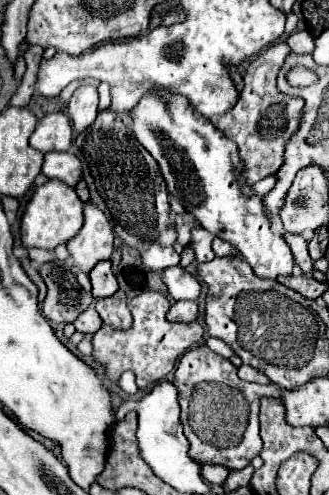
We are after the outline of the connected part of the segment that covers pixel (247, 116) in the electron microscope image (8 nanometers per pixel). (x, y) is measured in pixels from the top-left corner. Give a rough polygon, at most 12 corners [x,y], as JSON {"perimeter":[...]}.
{"perimeter":[[266,48],[220,118],[246,182],[278,172],[304,100],[276,76],[290,48]]}

